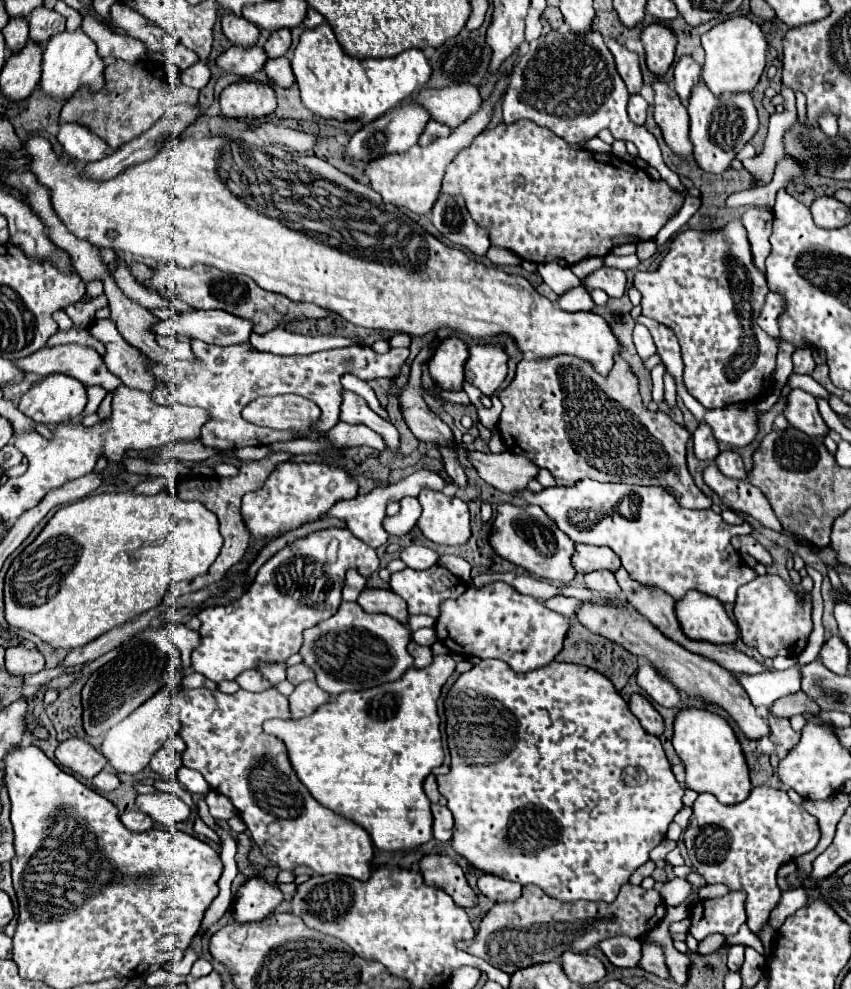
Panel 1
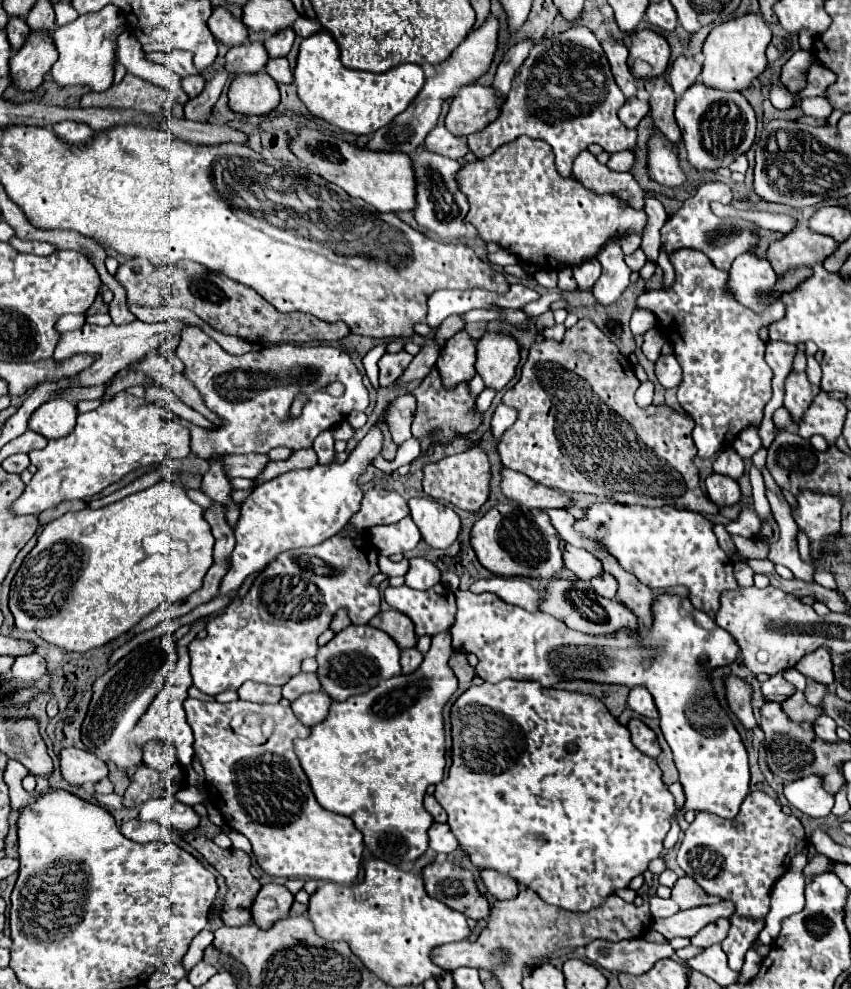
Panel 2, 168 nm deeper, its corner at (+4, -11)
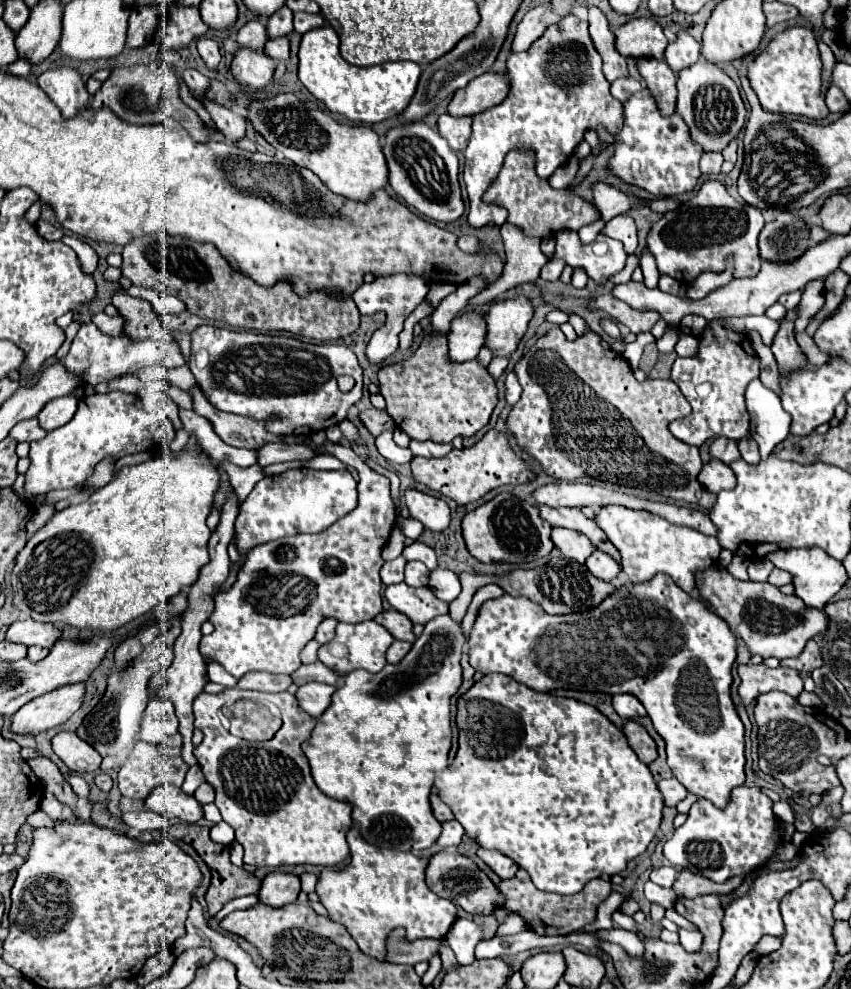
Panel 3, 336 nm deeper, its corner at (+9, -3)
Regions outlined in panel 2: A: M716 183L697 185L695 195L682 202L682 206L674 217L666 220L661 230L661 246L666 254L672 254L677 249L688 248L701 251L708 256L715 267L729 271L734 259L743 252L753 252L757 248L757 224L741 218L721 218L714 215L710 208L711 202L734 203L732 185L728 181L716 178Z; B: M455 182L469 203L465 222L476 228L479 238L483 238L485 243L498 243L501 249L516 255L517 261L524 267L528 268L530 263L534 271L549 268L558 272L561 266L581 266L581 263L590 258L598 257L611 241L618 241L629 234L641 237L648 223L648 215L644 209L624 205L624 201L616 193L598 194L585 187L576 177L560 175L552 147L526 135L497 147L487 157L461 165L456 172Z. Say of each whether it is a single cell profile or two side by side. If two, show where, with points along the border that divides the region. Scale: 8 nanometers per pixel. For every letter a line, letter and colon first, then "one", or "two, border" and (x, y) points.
A: one
B: one

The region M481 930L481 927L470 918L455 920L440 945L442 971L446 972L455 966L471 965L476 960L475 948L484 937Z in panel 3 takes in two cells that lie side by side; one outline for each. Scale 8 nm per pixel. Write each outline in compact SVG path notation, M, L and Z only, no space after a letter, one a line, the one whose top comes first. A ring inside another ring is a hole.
M457 918L449 929L446 941L454 951L458 966L471 965L476 960L474 951L483 940L483 931L474 920Z
M443 939L442 944L440 945L440 958L443 961L442 971L444 972L448 971L448 969L458 966L455 953L451 949L451 946L448 945L448 941L446 941L446 939Z

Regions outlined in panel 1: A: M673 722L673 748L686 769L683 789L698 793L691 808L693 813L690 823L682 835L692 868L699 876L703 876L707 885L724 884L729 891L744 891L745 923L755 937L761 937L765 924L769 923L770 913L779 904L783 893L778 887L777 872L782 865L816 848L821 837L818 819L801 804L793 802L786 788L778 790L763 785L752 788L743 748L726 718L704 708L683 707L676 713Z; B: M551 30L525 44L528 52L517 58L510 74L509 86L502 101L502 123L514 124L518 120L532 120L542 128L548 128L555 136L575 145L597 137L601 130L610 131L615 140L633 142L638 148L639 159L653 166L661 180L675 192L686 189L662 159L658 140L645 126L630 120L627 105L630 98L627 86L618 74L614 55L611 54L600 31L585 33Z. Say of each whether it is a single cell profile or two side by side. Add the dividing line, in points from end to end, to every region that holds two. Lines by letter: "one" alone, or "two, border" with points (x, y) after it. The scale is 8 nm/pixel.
A: two, border (752, 788), (744, 799), (733, 804), (724, 804), (709, 792), (703, 792), (698, 795)
B: one

